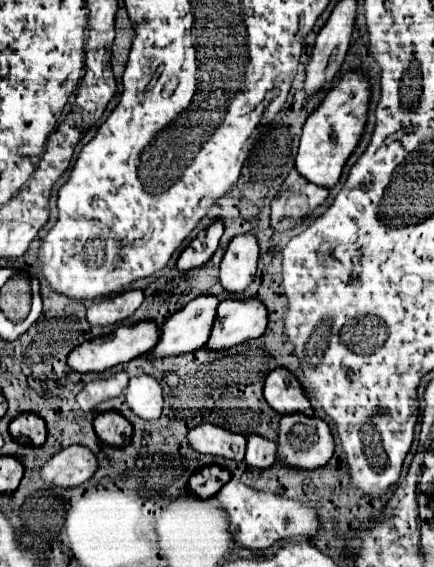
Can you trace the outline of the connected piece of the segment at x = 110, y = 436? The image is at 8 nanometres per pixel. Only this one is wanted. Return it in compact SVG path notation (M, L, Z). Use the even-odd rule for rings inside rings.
M119 412L95 414L93 426L97 436L109 446L127 446L131 442L131 422Z

